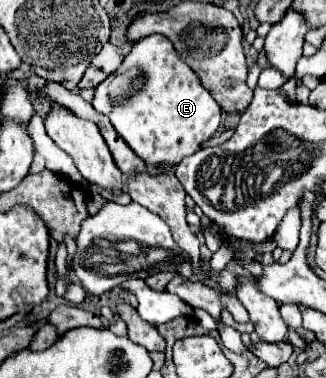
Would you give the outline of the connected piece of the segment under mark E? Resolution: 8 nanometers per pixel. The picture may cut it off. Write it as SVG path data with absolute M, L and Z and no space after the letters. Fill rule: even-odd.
M147 35L131 43L125 67L105 77L93 91L91 105L109 117L115 131L147 165L177 165L209 141L221 125L221 107L201 85L195 71L179 59L165 35Z

